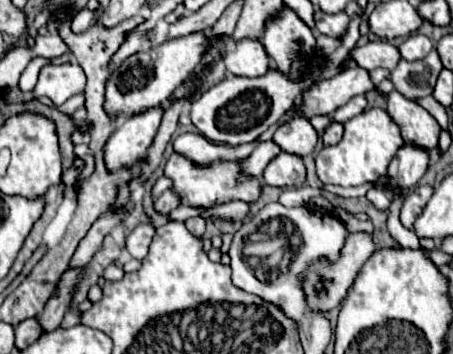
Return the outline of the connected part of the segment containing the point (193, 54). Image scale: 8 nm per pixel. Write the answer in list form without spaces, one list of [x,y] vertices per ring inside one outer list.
[[[211,28],[201,32],[191,32],[187,36],[169,40],[161,46],[155,46],[153,50],[139,52],[123,60],[121,66],[117,66],[107,80],[105,110],[117,118],[121,114],[143,112],[147,108],[163,104],[171,96],[171,92],[199,66],[203,54],[207,52],[209,36],[211,36]]]

